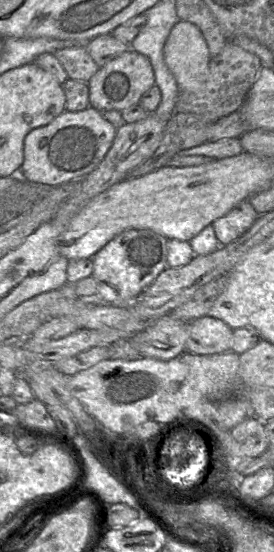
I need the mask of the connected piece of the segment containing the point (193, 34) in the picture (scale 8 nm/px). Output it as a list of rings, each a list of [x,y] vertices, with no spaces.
[[[178,21],[168,35],[163,53],[179,91],[195,91],[205,82],[211,57],[207,43],[196,25]]]

